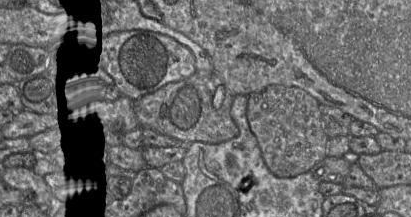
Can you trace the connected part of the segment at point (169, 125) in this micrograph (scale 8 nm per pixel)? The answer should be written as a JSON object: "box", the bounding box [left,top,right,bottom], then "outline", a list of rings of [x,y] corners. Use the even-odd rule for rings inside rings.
{"box":[131,72,239,146],"outline":[[[195,72],[187,78],[168,83],[133,101],[131,109],[141,129],[152,129],[178,140],[184,146],[194,142],[218,144],[235,138],[239,133],[238,127],[230,114],[233,98],[233,94],[214,74]]]}

